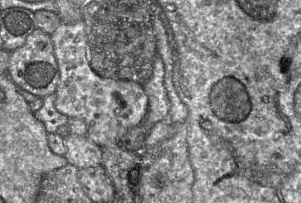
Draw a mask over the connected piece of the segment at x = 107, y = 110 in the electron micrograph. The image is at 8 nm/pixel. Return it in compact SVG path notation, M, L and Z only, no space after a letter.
M60 23L50 35L59 69L59 82L55 92L56 110L68 118L79 118L87 125L86 137L101 148L117 144L132 127L139 126L148 109L148 97L141 84L103 78L90 66L89 47L85 23Z

